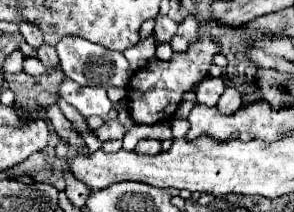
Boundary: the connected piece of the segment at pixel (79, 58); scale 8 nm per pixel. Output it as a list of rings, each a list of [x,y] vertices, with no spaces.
[[[64,36],[56,44],[56,50],[58,50],[58,56],[60,56],[62,72],[80,86],[102,86],[102,88],[106,88],[106,82],[108,82],[108,86],[124,88],[128,84],[130,74],[132,74],[124,54],[108,50],[100,44],[92,44],[84,38],[78,38],[78,36]]]

